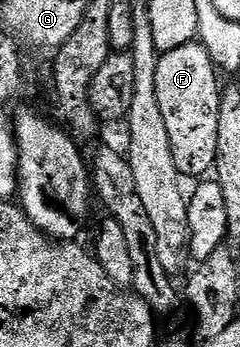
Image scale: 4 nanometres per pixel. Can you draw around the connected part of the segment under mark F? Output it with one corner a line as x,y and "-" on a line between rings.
194,41
183,45
179,49
171,49
164,52
161,55
159,61
159,69
155,75
155,93
159,93
159,110
163,113
163,121
167,124
167,134
171,137
171,157
175,157
175,165
177,166
177,172
182,177
189,177
189,175
201,175
197,177
205,177
205,175
214,170
217,161
217,146
219,145
219,105
221,104
221,93
223,90
222,84
217,84
217,76
219,76
219,70
216,64
213,63
213,59
208,55
208,49
200,41

